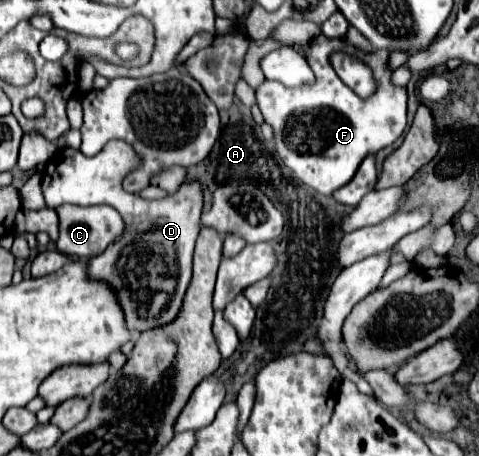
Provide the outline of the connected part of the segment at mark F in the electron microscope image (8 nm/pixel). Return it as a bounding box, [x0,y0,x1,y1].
[257,35,407,195]

